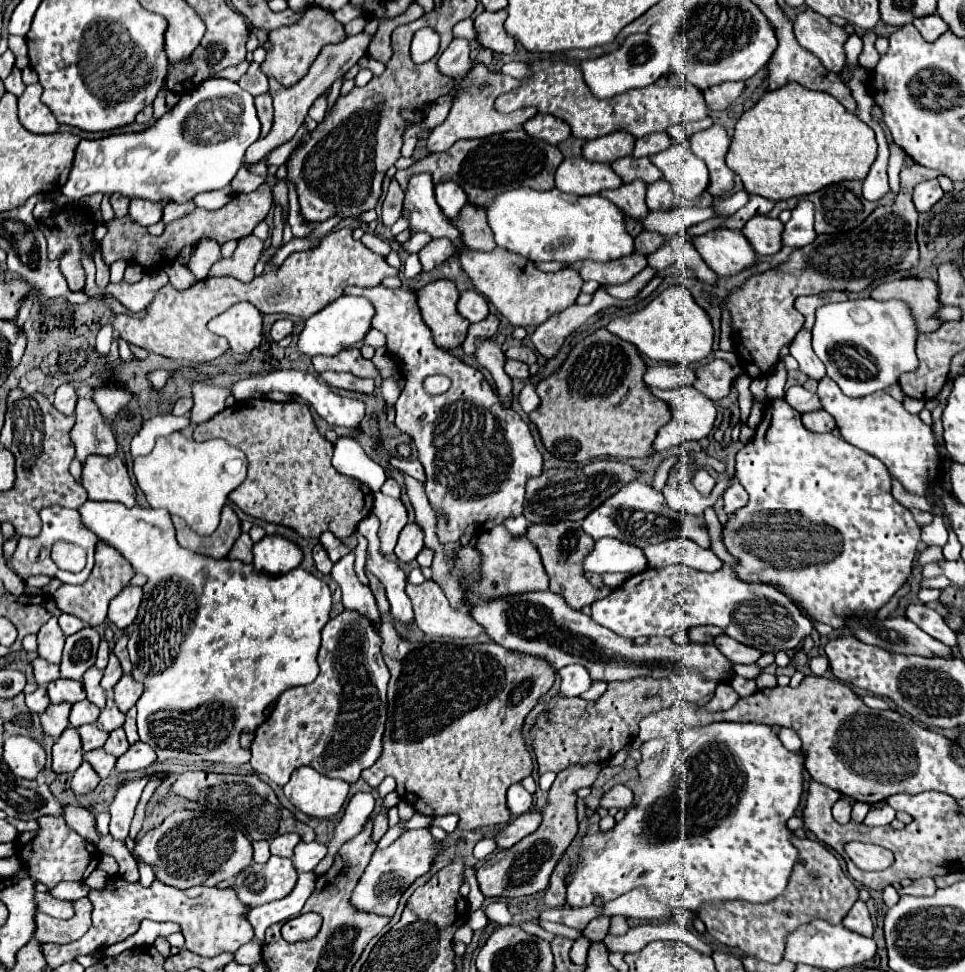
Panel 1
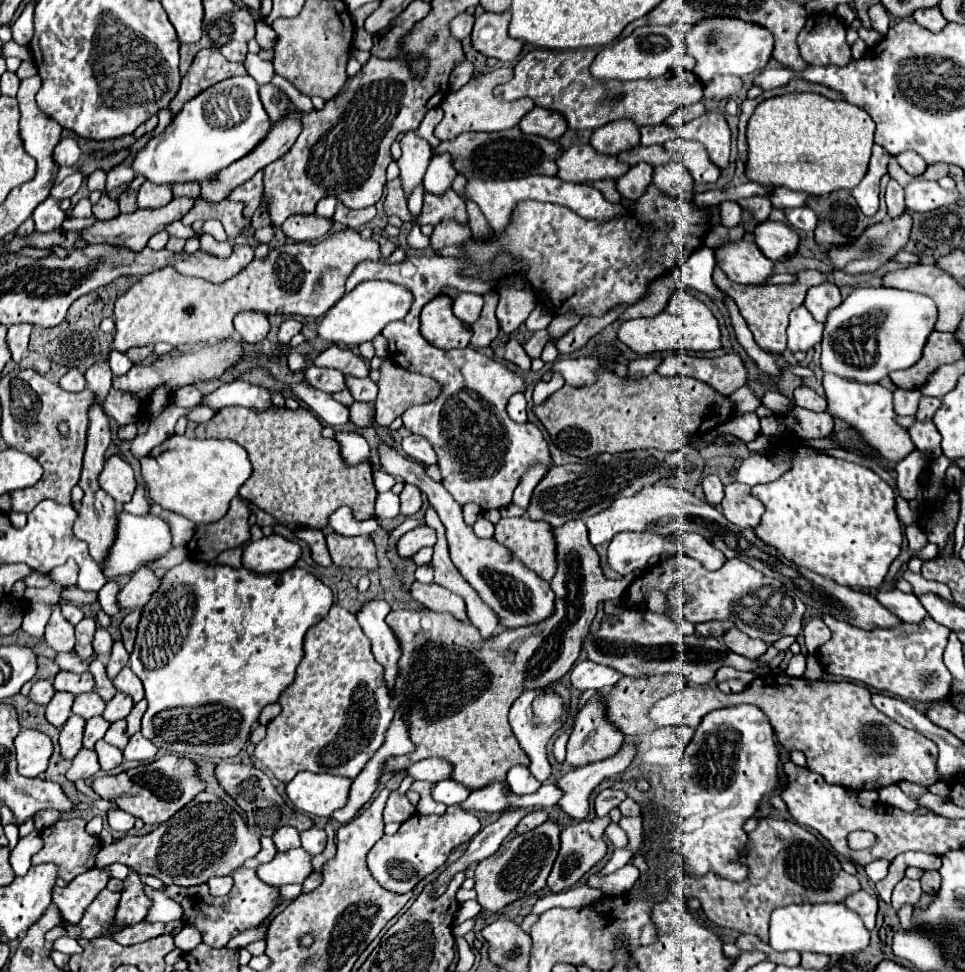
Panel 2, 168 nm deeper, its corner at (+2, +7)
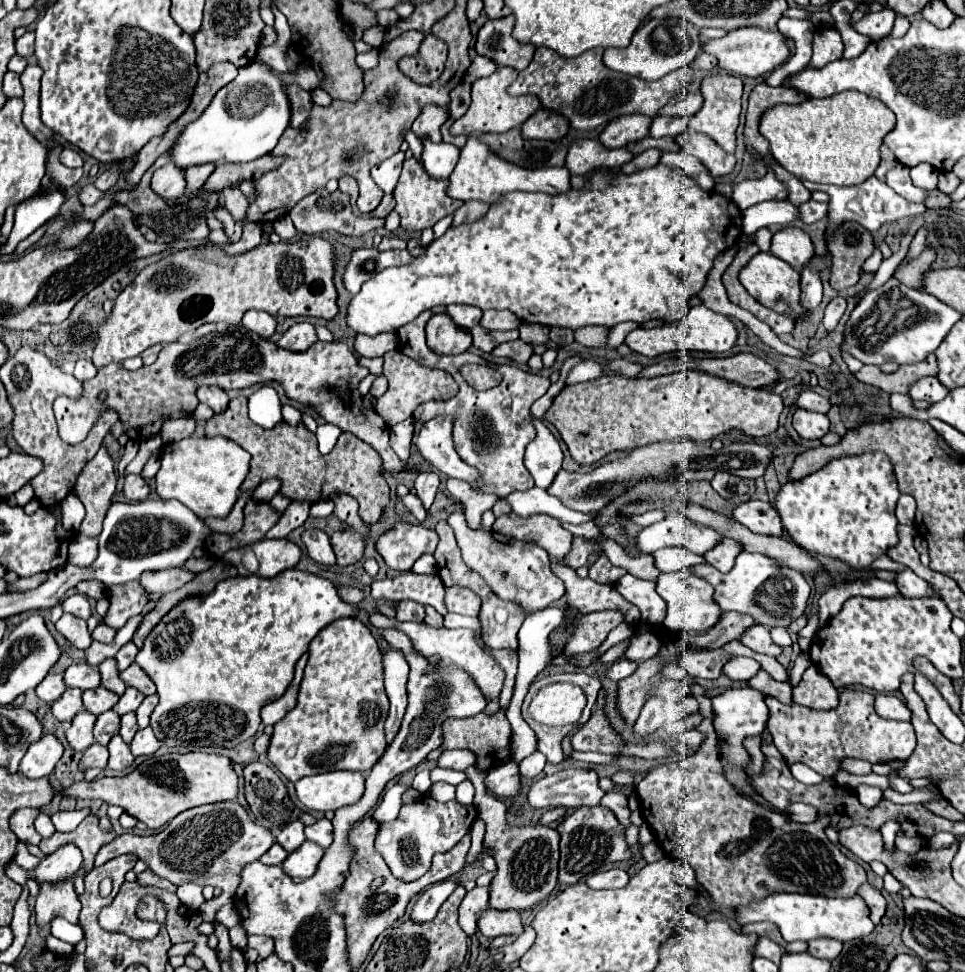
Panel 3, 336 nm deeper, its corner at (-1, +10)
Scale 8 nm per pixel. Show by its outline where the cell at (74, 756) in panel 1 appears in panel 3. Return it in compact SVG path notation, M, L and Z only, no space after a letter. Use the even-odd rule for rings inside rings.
M81 710L73 720L71 726L67 728L67 742L73 750L83 752L87 750L95 738L93 738L93 726L95 726L95 716L89 714L87 710Z

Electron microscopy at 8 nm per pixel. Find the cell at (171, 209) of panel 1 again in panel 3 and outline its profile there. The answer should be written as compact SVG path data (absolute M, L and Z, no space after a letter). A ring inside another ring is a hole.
M205 164L205 166L191 166L189 170L185 170L185 180L187 180L187 194L195 194L197 190L201 190L201 186L205 184L205 180L209 178L209 174L215 170L215 164Z

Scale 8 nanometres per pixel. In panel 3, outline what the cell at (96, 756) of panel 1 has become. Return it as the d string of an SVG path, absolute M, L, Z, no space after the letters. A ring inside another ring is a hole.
M117 734L117 736L113 736L113 740L109 742L109 768L111 770L125 770L125 768L129 768L131 764L133 764L133 754L131 754L131 750L129 750L129 744L125 744L123 742L123 738Z

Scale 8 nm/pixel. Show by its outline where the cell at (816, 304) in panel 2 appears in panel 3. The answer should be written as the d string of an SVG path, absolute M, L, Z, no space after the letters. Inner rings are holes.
M841 296L833 298L833 300L827 304L827 308L825 308L825 318L823 318L823 326L825 326L829 332L835 330L835 326L837 326L839 320L841 320L841 316L845 314L845 308L847 308L847 302L845 302L845 298L841 298Z

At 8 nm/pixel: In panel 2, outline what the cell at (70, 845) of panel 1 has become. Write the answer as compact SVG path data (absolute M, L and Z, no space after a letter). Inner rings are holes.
M62 817L58 819L54 825L50 825L48 829L44 829L42 839L44 839L44 847L32 857L32 865L40 865L40 863L52 863L58 869L58 877L64 879L66 883L70 883L76 875L86 873L94 867L94 857L96 853L102 849L102 843L98 837L92 837L84 831L86 821L78 819L78 817Z

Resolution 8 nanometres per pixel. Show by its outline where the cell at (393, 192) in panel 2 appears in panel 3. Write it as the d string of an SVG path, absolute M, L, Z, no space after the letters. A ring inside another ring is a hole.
M409 158L405 160L403 164L403 172L401 172L401 178L399 178L399 184L393 192L395 200L397 200L397 206L395 206L395 212L401 216L401 228L407 230L407 232L413 232L413 230L425 230L425 228L431 228L437 220L441 220L443 216L449 216L453 214L463 202L461 200L453 200L445 194L449 182L447 180L437 180L437 178L431 178L425 168L421 166L421 162L417 158Z

